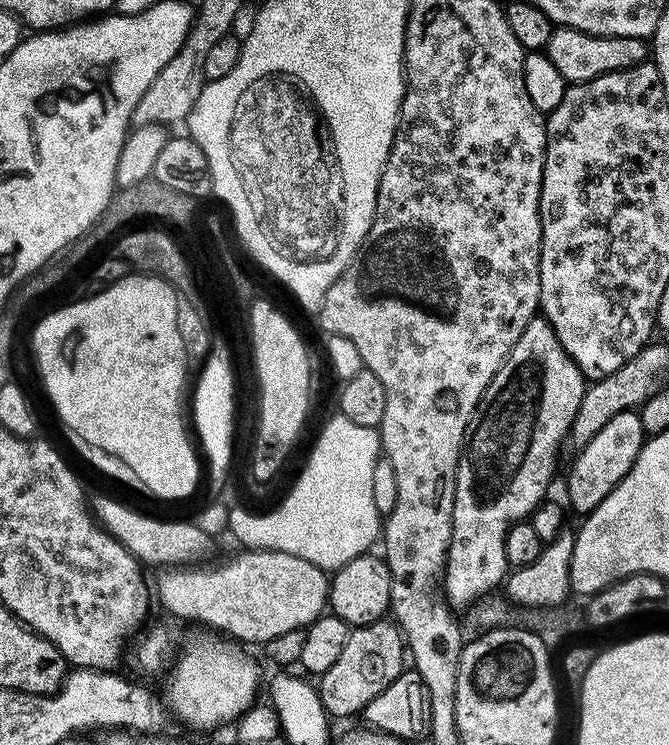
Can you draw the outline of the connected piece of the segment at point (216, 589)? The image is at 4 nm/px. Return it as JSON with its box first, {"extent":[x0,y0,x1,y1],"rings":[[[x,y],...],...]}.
{"extent":[154,550,329,646],"rings":[[[240,550],[237,556],[232,556],[221,564],[212,564],[209,568],[200,567],[204,566],[165,567],[156,584],[154,580],[154,592],[155,595],[156,592],[160,595],[161,606],[184,620],[197,620],[200,624],[209,624],[210,627],[217,628],[212,629],[217,633],[245,645],[263,646],[270,642],[270,638],[278,638],[278,634],[286,634],[299,628],[307,629],[319,616],[325,615],[328,608],[329,573],[306,562],[306,558],[298,558],[294,554]]]}

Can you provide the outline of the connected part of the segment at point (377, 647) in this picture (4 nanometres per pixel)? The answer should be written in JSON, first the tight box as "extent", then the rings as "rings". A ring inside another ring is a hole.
{"extent":[318,618,406,717],"rings":[[[385,618],[373,624],[352,628],[350,638],[340,657],[318,678],[318,691],[324,711],[329,717],[352,716],[363,713],[364,707],[386,686],[390,686],[406,671],[406,641],[403,632],[391,619]]]}

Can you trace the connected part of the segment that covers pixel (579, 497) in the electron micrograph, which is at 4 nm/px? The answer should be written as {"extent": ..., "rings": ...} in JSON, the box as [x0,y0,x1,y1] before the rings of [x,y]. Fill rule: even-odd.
{"extent":[567,411,646,514],"rings":[[[639,411],[623,412],[610,418],[610,422],[602,426],[602,430],[576,454],[576,461],[568,472],[567,503],[570,508],[572,503],[573,510],[580,512],[579,514],[587,514],[596,509],[614,491],[618,482],[622,482],[622,478],[630,474],[645,443],[646,433],[640,421]]]}

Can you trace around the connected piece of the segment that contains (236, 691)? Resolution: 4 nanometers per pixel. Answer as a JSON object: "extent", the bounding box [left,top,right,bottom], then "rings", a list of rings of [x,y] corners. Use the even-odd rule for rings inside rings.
{"extent":[162,636,260,728],"rings":[[[196,636],[189,642],[186,653],[181,658],[179,655],[176,676],[165,686],[164,698],[162,696],[163,707],[192,728],[231,725],[257,699],[256,687],[260,684],[260,672],[255,662],[243,652],[245,649],[239,643],[212,636]],[[196,692],[200,692],[200,708],[196,708]]]}

